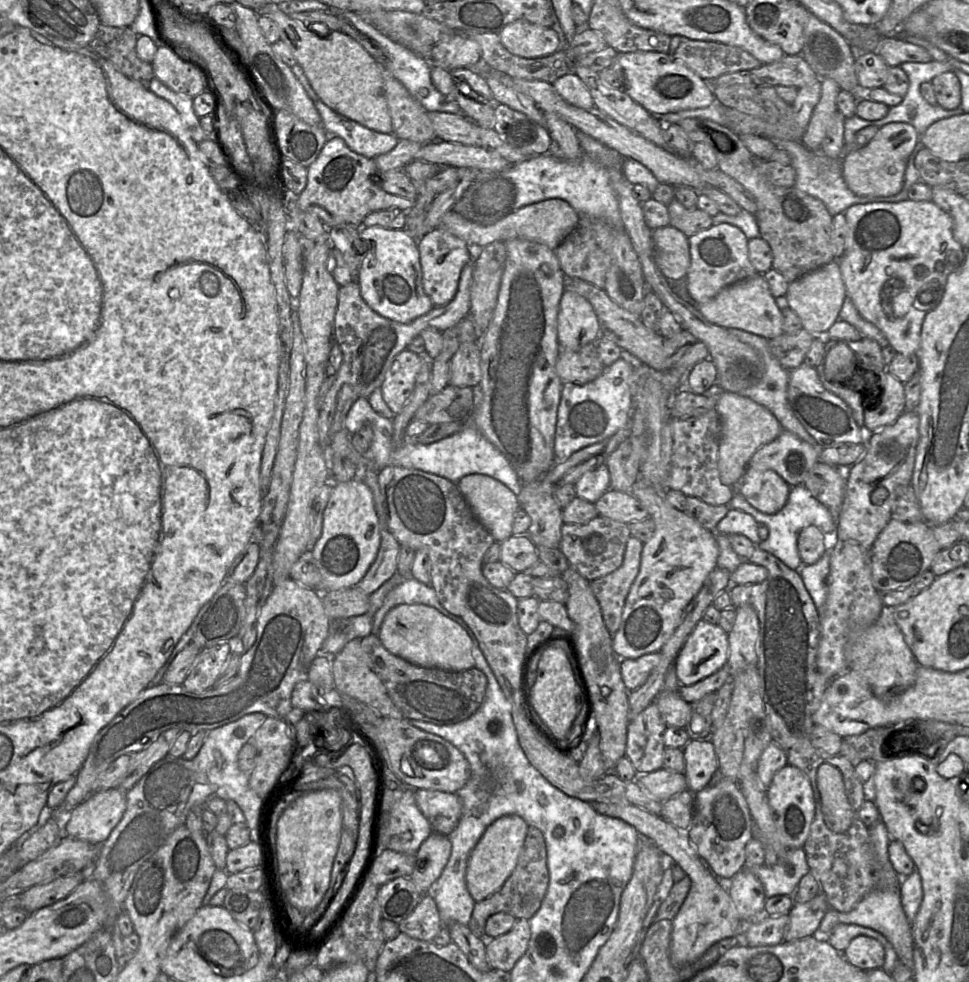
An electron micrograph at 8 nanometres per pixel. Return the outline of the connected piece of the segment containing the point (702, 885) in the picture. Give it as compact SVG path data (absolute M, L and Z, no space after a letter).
M591 802L592 808L606 816L615 817L632 825L642 838L651 841L669 862L677 863L691 879L691 888L676 916L672 919L670 959L674 966L684 966L699 958L710 946L726 937L739 935L743 921L735 905L707 867L690 842L688 830L678 829L673 824L638 806L605 802Z

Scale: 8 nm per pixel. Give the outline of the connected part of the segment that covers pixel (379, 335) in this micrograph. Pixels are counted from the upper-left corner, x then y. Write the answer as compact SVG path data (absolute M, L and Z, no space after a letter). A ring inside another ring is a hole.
M471 258L462 270L458 290L454 298L448 304L434 307L427 314L417 317L409 323L399 323L373 311L363 300L356 279L339 288L333 340L340 345L342 362L319 409L317 432L319 444L322 448L329 443L328 432L334 417L337 396L342 386L349 384L358 397L367 398L376 388L381 387L385 374L395 356L407 349L408 344L414 337L430 327L443 332L469 315L473 272L474 258Z

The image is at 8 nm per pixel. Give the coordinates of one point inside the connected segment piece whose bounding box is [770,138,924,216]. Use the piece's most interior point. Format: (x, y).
(821, 177)

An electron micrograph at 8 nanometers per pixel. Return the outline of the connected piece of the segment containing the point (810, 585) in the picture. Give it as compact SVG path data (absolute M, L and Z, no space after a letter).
M826 549L822 557L814 564L802 564L796 571L801 575L817 610L820 610L827 598L827 578L830 570L830 550Z

